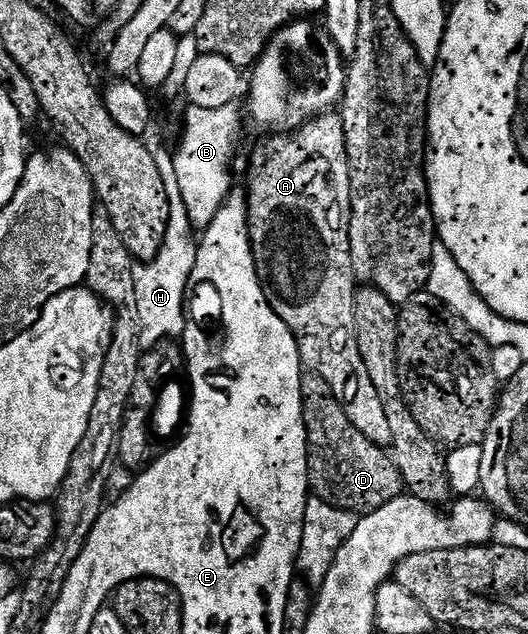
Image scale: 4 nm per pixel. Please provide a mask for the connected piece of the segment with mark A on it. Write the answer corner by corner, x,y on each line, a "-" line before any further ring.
326,113
310,119
292,133
273,137
265,147
266,159
253,171
247,190
249,204
249,244
257,262
257,276
272,311
296,339
302,366
331,386
347,419
368,440
388,448
392,441
383,404
363,365
355,333
355,276
351,261
349,218
351,217
351,177
347,165
347,145
340,114

